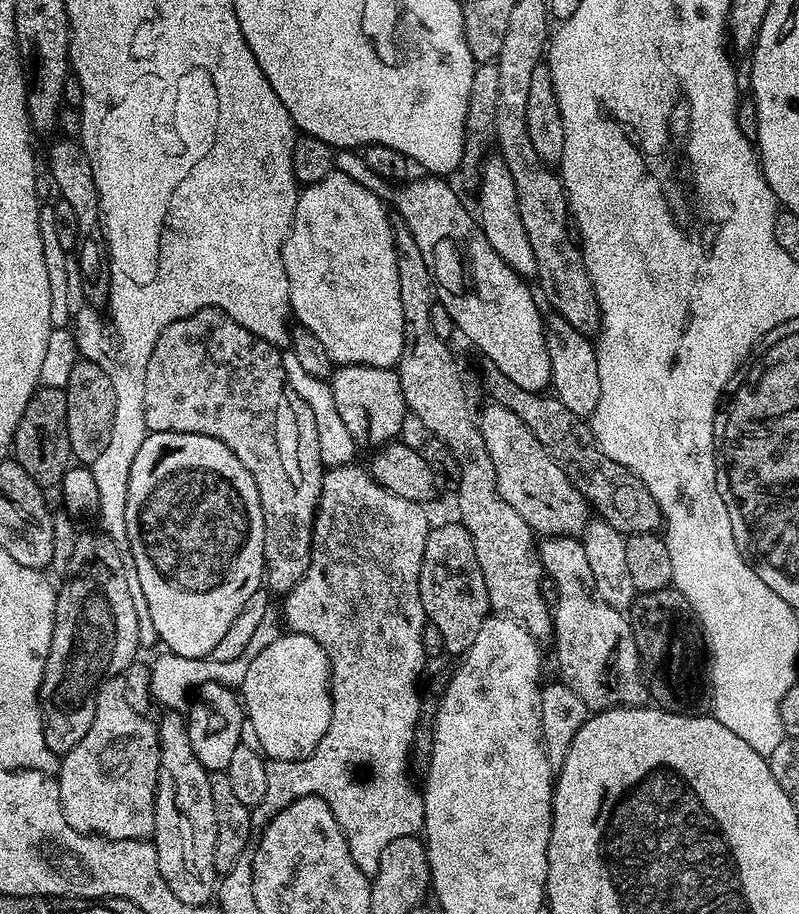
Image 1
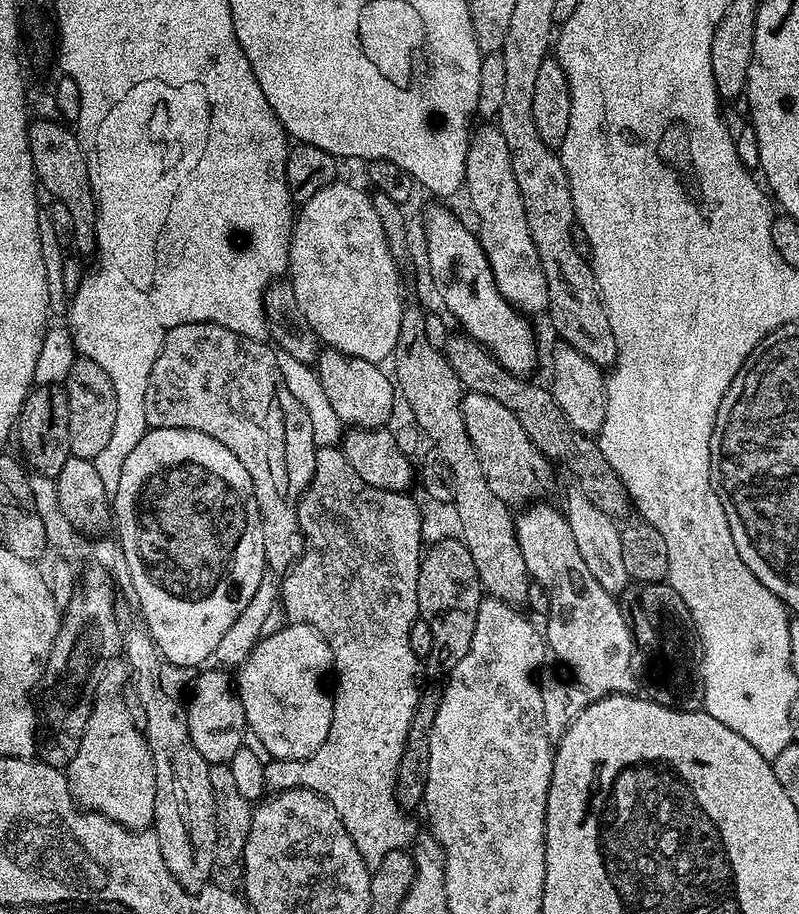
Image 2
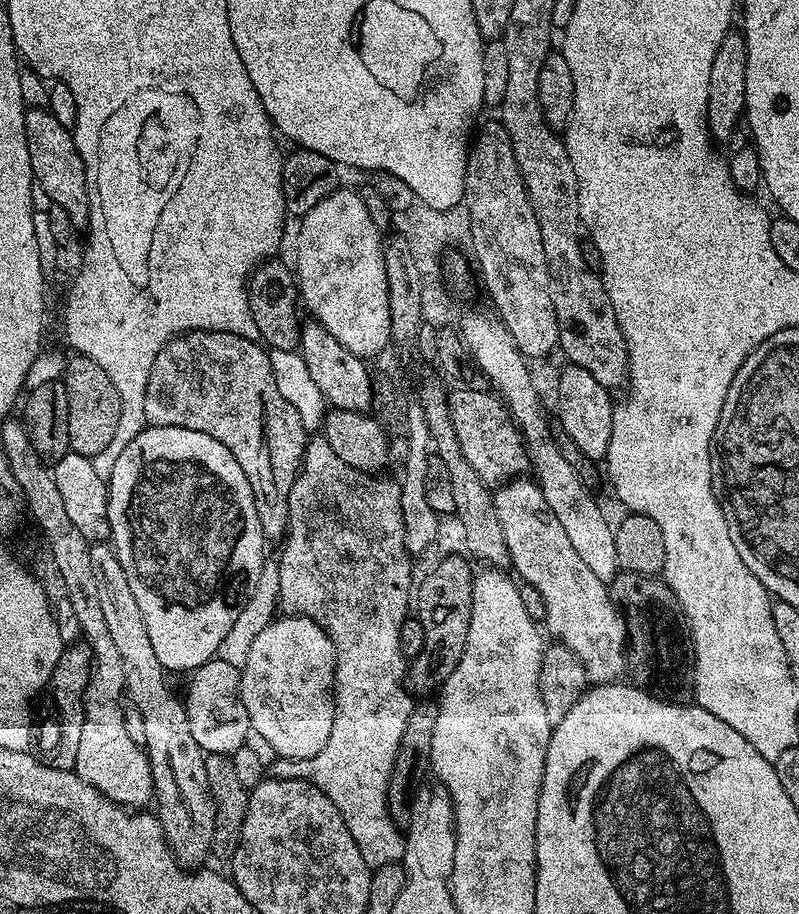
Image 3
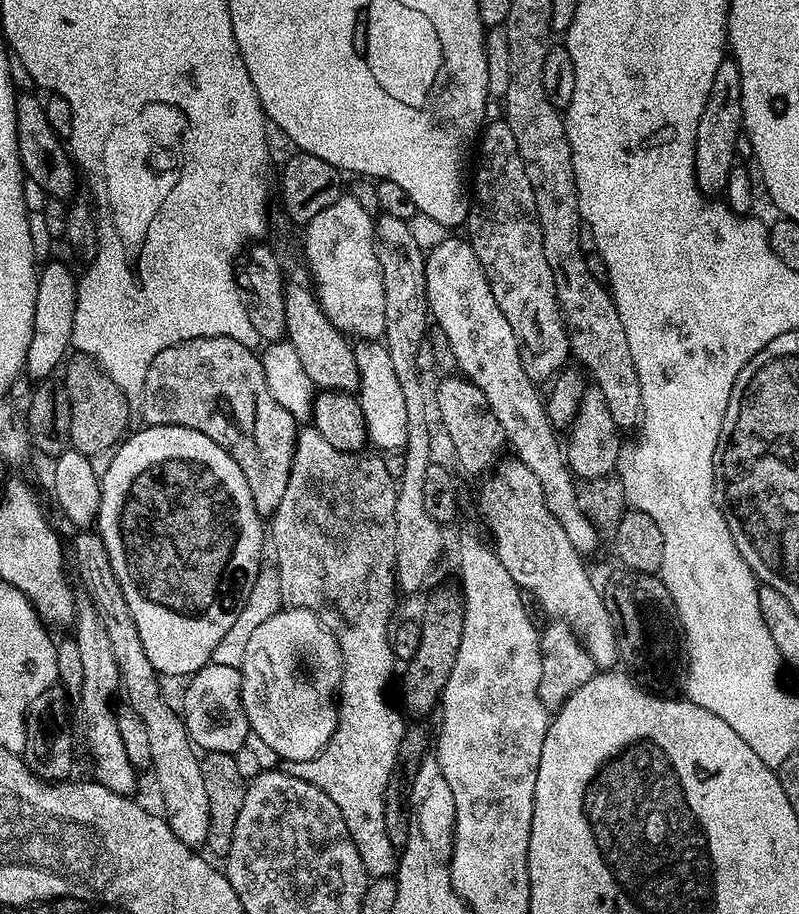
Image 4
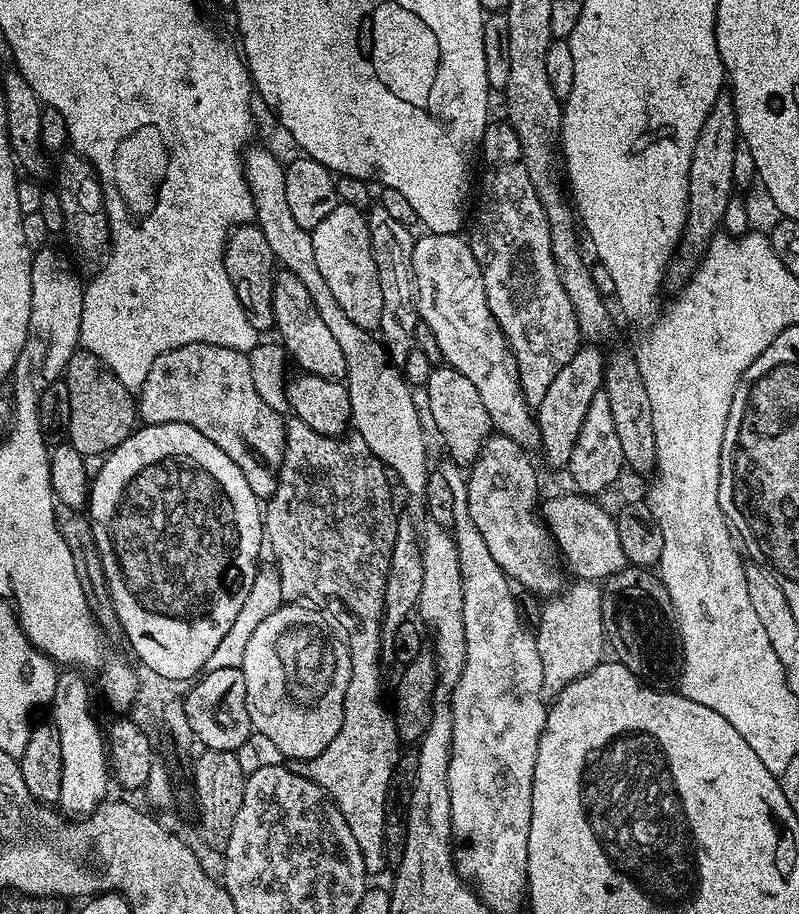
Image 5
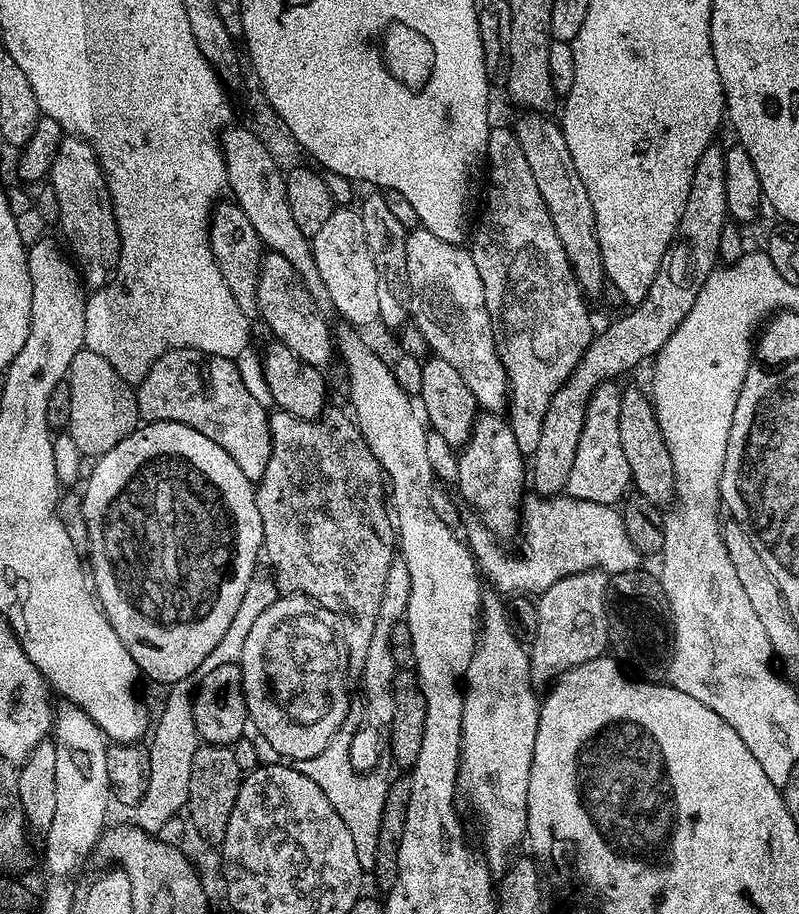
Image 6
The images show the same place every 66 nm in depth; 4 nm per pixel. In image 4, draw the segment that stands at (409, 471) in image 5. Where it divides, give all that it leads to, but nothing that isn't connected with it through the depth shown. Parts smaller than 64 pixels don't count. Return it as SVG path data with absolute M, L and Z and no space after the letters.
M361 340L353 347L352 353L358 364L360 386L358 399L362 418L366 422L369 441L377 444L379 451L399 453L408 445L408 430L406 422L406 400L402 396L401 387L394 374L393 363L385 345L380 340Z

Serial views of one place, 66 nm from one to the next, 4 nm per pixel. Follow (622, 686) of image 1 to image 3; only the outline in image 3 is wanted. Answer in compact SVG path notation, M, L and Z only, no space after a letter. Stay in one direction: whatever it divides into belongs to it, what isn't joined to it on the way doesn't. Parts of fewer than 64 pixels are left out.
M517 478L509 480L507 484L499 485L492 497L494 510L498 514L498 522L502 525L502 534L506 537L506 550L511 567L516 567L515 575L525 584L540 591L545 599L546 614L543 623L548 626L547 635L553 641L566 645L582 662L589 681L593 685L610 684L621 679L626 672L626 633L624 631L624 617L620 609L612 600L609 585L598 579L582 562L578 550L570 542L570 534L566 534L562 522L554 518L554 510L546 506L546 498L542 494L540 485L532 478Z

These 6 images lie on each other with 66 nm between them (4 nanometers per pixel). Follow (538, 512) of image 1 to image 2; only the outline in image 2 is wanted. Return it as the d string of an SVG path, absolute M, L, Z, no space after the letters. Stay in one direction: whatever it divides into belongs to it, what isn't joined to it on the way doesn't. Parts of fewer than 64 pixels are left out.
M465 391L462 406L462 418L466 422L466 434L470 434L470 442L474 442L474 450L482 462L482 470L486 474L486 482L490 482L490 490L502 498L502 502L509 506L527 505L537 498L544 498L552 488L552 470L554 464L540 452L538 446L531 440L526 430L522 428L516 414L502 406L501 402L496 402L485 394Z

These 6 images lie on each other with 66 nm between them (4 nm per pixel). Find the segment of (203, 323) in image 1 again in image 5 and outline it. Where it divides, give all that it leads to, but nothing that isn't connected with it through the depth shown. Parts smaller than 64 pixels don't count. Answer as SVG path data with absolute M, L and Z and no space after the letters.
M187 344L166 350L154 358L146 374L146 382L138 390L138 416L144 424L185 424L194 426L198 434L210 438L234 466L246 474L250 490L257 498L267 498L276 489L276 474L282 466L286 446L286 420L281 413L262 402L250 376L250 362L245 353L213 344Z

